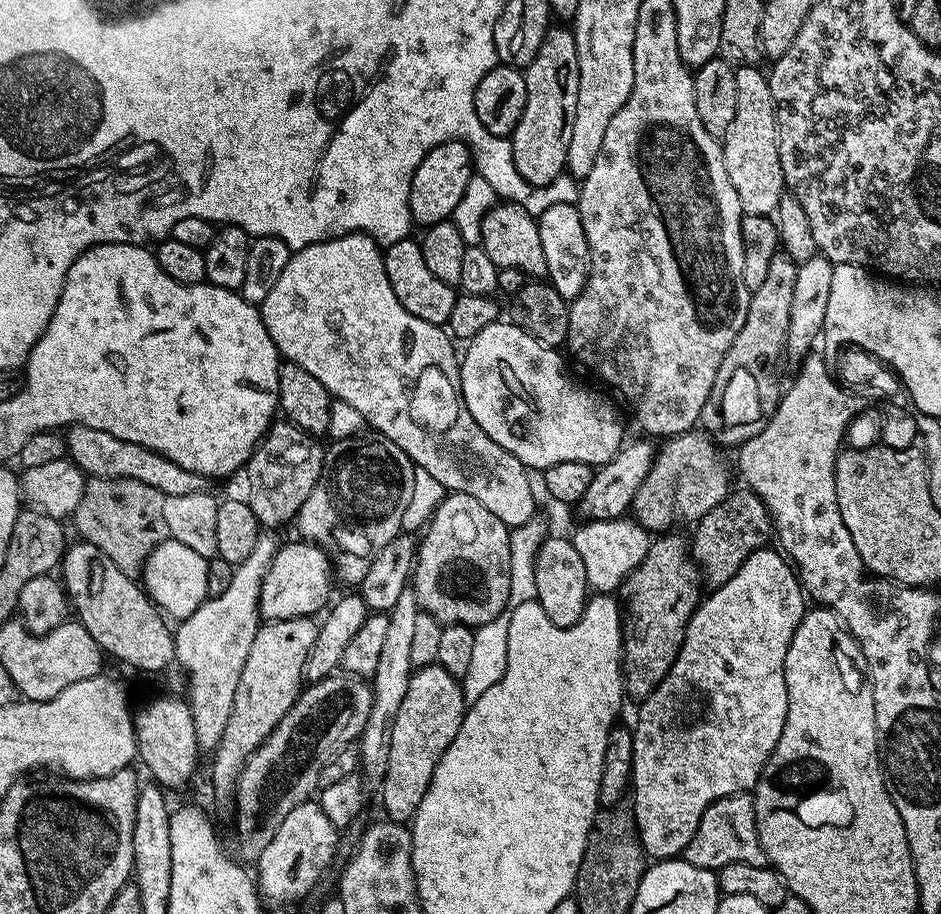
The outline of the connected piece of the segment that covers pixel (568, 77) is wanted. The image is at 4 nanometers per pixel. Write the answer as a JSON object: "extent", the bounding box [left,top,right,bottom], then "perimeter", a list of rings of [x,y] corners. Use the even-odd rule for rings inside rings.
{"extent":[510,26,580,188],"perimeter":[[[568,26],[549,27],[538,54],[523,73],[526,110],[522,110],[522,118],[518,118],[518,126],[511,134],[510,147],[514,150],[514,166],[518,166],[517,173],[522,174],[525,185],[544,188],[560,175],[563,177],[568,166],[566,150],[570,150],[570,133],[574,130],[580,77],[575,31]]]}

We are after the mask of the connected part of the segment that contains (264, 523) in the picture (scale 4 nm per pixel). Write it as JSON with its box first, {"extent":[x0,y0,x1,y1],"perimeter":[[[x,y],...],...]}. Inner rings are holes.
{"extent":[246,418,325,529],"perimeter":[[[280,418],[273,423],[264,439],[252,452],[246,465],[248,493],[246,499],[261,529],[280,528],[299,517],[306,498],[324,475],[325,445],[298,426]]]}

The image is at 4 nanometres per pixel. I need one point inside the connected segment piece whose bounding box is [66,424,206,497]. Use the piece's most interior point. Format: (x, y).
(99, 454)

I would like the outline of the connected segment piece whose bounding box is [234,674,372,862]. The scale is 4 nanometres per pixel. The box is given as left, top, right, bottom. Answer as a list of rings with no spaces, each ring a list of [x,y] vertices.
[[[333,674],[324,680],[309,683],[301,691],[300,697],[290,706],[286,718],[278,722],[278,726],[248,756],[240,776],[236,779],[234,805],[236,804],[236,848],[240,851],[241,861],[255,862],[260,859],[262,850],[270,846],[270,838],[278,834],[278,826],[282,826],[286,814],[294,810],[294,806],[305,803],[308,796],[317,791],[319,774],[332,760],[337,759],[347,744],[355,745],[359,741],[362,730],[366,726],[366,718],[370,718],[372,705],[372,686],[367,679],[351,674]]]

